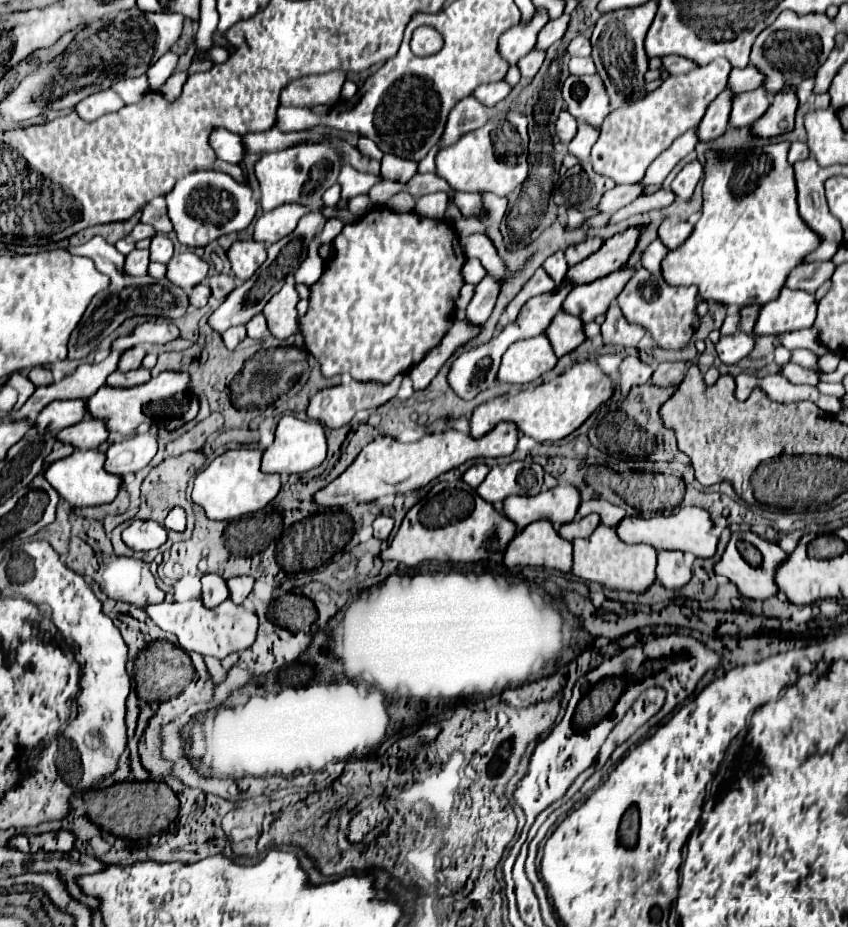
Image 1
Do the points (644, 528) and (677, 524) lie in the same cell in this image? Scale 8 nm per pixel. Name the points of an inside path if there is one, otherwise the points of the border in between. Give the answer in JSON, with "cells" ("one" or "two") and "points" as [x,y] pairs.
{"cells":"one","points":[[661,532]]}

